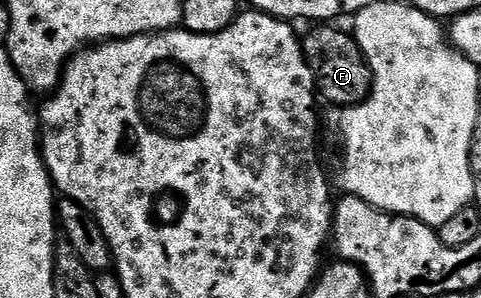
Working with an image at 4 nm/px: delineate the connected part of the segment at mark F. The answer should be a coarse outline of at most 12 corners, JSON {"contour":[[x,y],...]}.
{"contour":[[350,30],[302,36],[315,89],[335,109],[371,94],[371,67]]}

